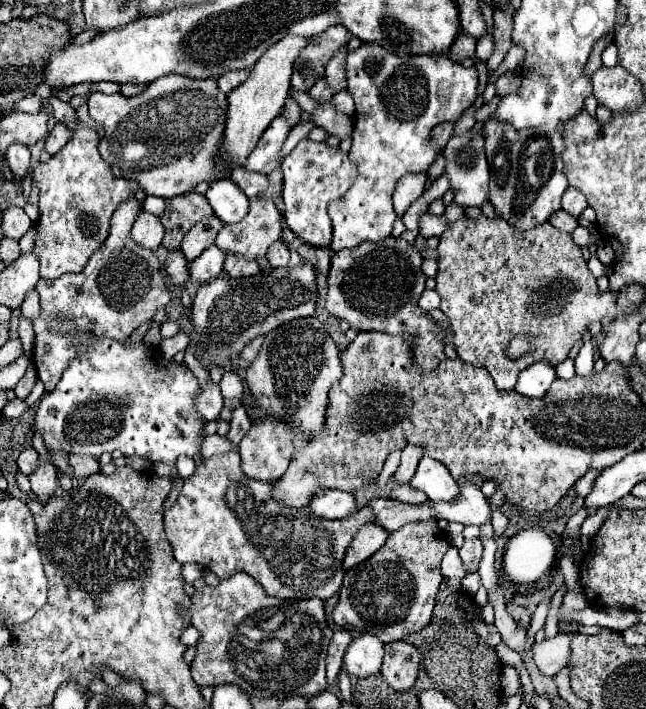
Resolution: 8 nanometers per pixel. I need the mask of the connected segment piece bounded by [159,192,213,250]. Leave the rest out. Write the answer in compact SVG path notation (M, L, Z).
M189 192L177 198L169 198L165 212L159 216L161 224L165 226L163 246L167 250L177 250L183 236L203 218L211 216L213 208L209 206L207 198L197 192Z

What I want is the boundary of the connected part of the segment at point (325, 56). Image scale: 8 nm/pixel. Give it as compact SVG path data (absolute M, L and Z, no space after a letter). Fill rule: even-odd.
M331 26L325 30L325 34L309 38L309 46L301 50L297 62L293 64L293 76L291 76L291 86L295 90L307 92L317 78L323 78L325 66L333 54L349 42L351 34L343 26Z

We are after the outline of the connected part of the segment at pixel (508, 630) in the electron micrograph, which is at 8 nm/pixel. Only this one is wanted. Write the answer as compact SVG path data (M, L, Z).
M497 590L497 594L491 600L493 608L495 608L495 626L499 630L499 634L503 636L503 642L507 646L511 646L515 652L519 652L523 658L529 658L529 648L525 644L525 628L519 626L505 610L505 602L501 596L501 590Z

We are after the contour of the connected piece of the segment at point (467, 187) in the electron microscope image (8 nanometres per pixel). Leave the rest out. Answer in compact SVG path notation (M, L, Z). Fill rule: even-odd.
M465 132L459 136L451 136L449 144L445 146L445 158L447 158L445 172L449 174L451 188L455 190L455 202L461 206L481 206L489 198L489 166L483 144L485 144L483 134Z

